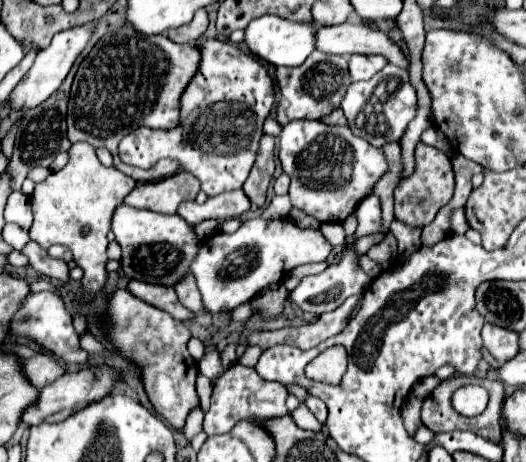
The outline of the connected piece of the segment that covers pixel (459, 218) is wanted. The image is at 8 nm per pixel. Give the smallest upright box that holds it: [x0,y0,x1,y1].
[451,208,469,234]

